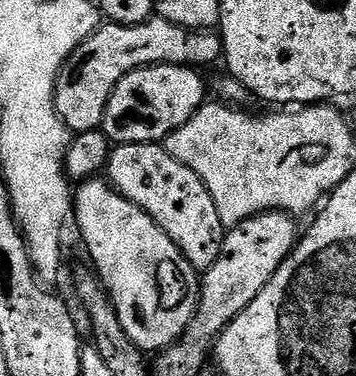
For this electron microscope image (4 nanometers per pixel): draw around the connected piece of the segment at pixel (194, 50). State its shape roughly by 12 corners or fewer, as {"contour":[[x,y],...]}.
{"contour":[[156,16],[102,24],[57,78],[55,108],[79,135],[100,127],[123,76],[202,68],[221,35]]}

